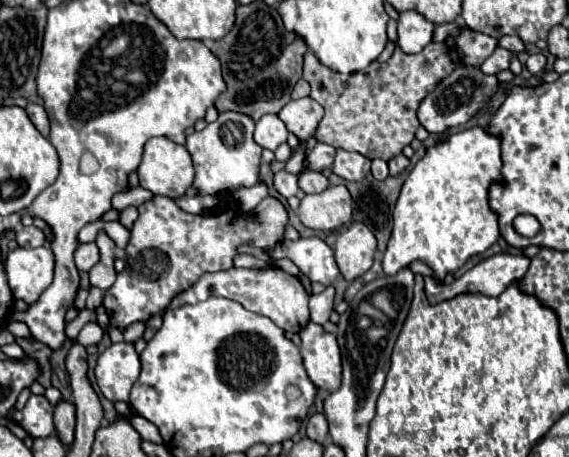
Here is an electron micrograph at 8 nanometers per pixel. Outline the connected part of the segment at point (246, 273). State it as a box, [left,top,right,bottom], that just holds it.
[169,268,309,332]

